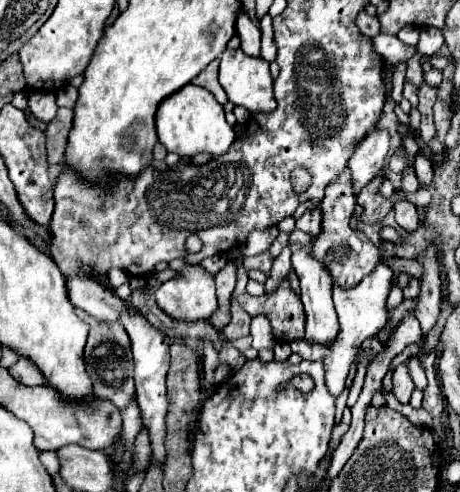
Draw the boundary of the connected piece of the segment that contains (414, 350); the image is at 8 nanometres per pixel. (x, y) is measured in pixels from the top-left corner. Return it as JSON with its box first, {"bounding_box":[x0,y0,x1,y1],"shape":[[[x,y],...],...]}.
{"bounding_box":[390,341,422,371],"shape":[[[422,341],[419,343],[412,343],[408,345],[396,358],[390,363],[390,368],[394,371],[396,366],[404,363],[409,357],[416,356],[419,352],[419,348],[422,344]]]}

